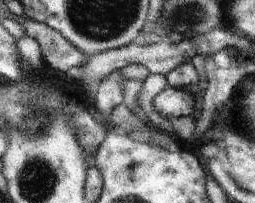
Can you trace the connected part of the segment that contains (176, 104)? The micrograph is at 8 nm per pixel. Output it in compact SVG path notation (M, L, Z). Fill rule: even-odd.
M168 86L153 98L153 106L156 112L168 119L193 116L194 102L194 94Z

